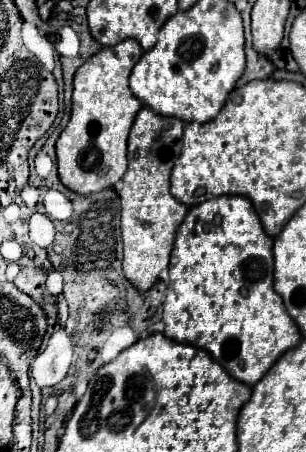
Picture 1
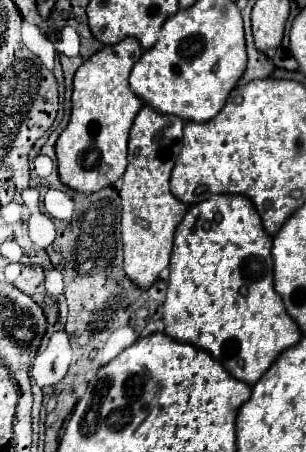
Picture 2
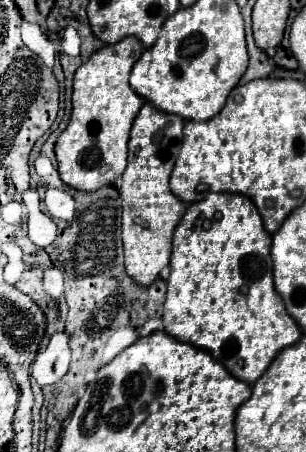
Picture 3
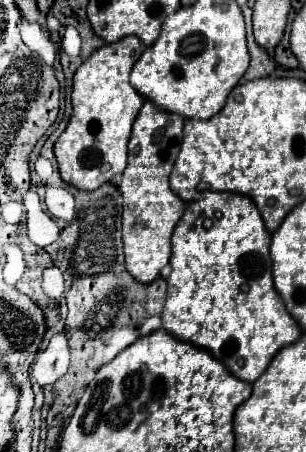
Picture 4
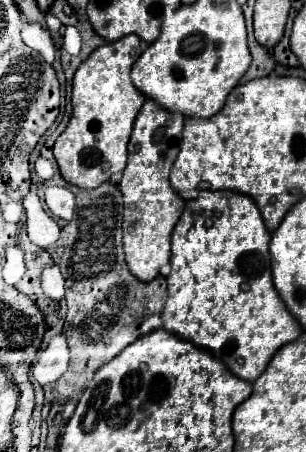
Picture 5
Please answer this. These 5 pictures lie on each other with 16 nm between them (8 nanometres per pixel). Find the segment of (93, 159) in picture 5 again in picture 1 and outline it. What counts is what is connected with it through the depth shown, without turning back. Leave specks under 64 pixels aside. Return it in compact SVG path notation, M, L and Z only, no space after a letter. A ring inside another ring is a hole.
M126 38L112 48L102 48L76 70L72 116L56 142L58 176L66 188L78 194L94 194L112 188L126 172L126 140L130 126L142 108L128 86L128 76L140 56L140 44L134 38Z

